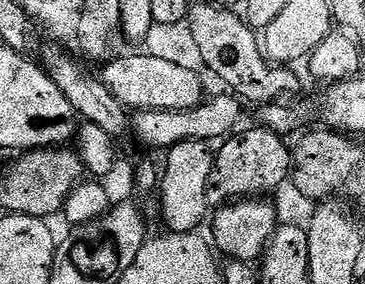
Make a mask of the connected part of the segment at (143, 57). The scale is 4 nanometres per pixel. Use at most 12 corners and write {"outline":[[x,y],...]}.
{"outline":[[148,53],[106,64],[101,80],[133,111],[187,111],[200,74]]}

